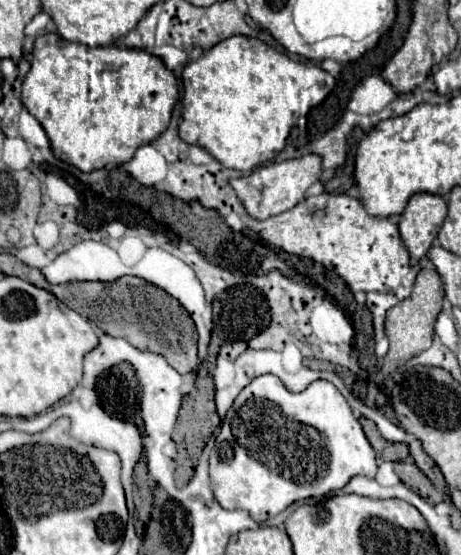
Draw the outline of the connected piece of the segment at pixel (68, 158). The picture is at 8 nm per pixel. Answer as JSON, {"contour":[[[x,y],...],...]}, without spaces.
{"contour":[[[57,33],[37,37],[31,71],[21,91],[23,105],[43,125],[55,157],[81,171],[103,169],[107,163],[127,163],[141,143],[155,141],[167,129],[177,97],[179,89],[175,75],[149,51],[115,45],[91,49],[81,43],[69,43]]]}

